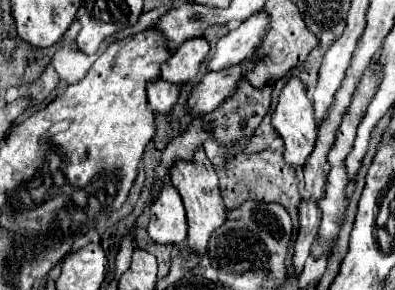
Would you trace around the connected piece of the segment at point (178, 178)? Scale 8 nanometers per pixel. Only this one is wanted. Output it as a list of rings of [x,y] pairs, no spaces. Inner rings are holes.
[[[203,146],[199,150],[195,150],[193,160],[177,160],[171,166],[171,184],[179,190],[181,198],[183,198],[183,206],[187,212],[187,244],[197,252],[197,254],[205,254],[207,250],[207,242],[211,232],[215,230],[215,226],[223,224],[223,216],[227,214],[227,208],[219,196],[219,188],[217,188],[217,174],[215,168],[211,164],[211,160],[205,156]]]

